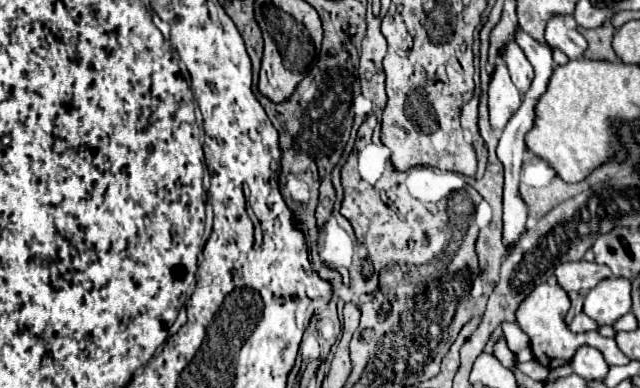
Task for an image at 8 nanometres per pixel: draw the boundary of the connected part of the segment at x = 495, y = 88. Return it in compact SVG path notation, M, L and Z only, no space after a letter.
M501 62L495 66L495 74L489 84L489 116L493 130L501 132L509 118L519 110L521 94L509 78L507 66Z

